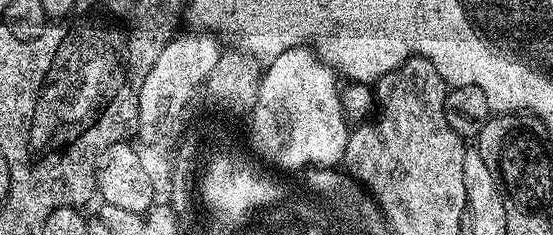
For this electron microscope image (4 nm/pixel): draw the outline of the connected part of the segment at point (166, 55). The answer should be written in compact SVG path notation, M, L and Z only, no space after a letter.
M183 32L174 35L160 51L155 60L155 66L145 81L145 88L141 94L141 131L150 134L155 126L162 125L166 116L173 116L178 112L185 112L190 107L195 93L208 77L208 72L214 69L222 52L221 44L212 33Z

